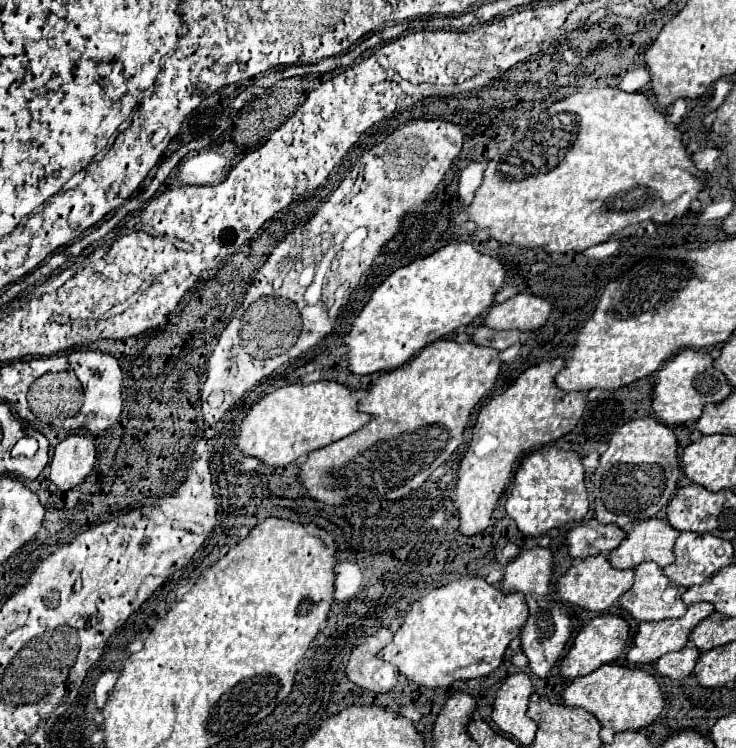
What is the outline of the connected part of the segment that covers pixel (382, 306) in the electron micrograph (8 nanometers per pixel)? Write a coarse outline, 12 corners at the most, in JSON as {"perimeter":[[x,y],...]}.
{"perimeter":[[450,242],[392,272],[350,334],[396,370],[492,304],[506,266]]}

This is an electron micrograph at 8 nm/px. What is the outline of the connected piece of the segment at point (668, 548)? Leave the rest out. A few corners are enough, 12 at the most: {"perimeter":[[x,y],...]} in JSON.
{"perimeter":[[666,520],[634,524],[608,554],[614,568],[670,566],[678,530]]}

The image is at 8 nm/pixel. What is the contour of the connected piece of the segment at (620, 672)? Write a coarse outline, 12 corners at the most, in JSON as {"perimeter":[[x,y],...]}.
{"perimeter":[[602,664],[572,680],[566,706],[614,732],[650,726],[664,710],[640,666]]}

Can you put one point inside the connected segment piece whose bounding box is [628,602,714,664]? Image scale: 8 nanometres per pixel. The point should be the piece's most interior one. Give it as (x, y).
(653, 639)

